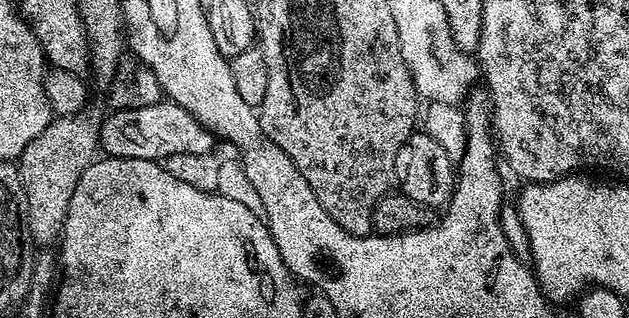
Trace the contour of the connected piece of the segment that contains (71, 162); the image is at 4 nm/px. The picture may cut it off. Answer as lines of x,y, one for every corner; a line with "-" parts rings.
56,116
43,132
20,153
18,169
24,190
26,234
40,248
59,243
66,212
82,172
98,154
98,126
85,116

